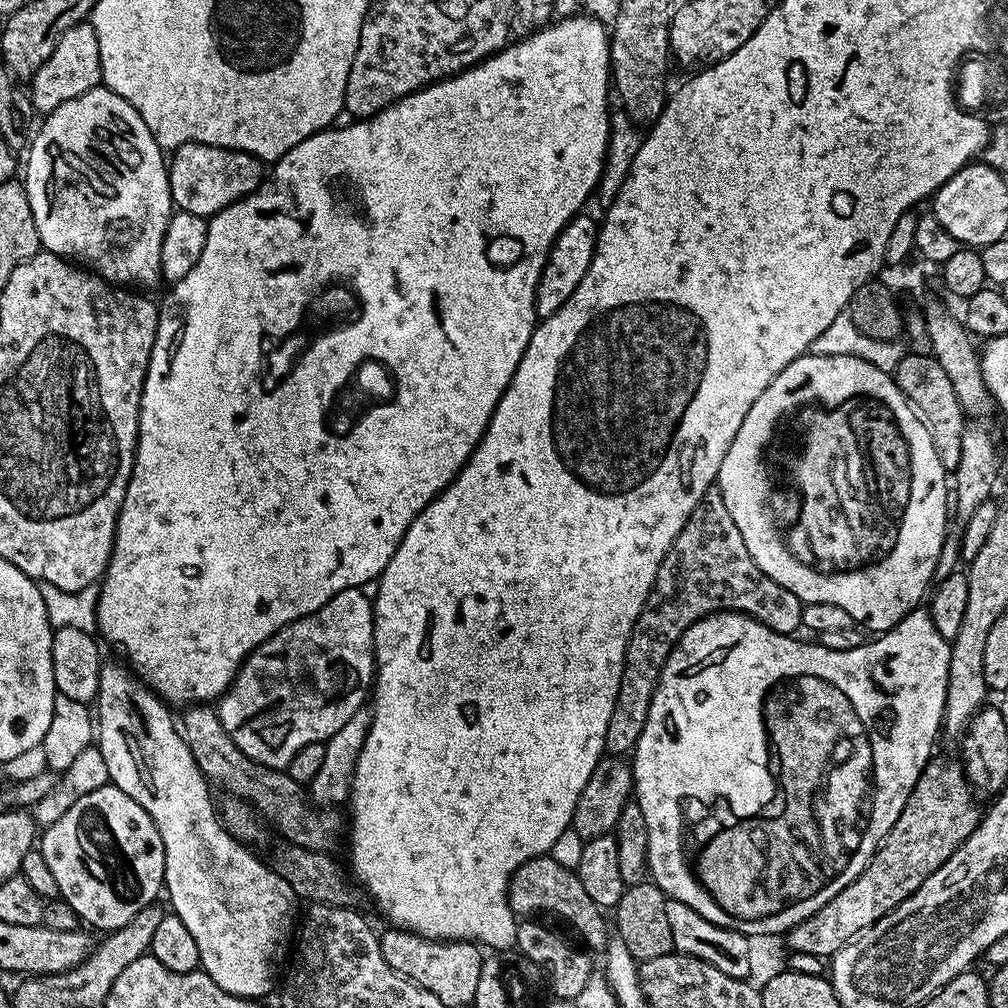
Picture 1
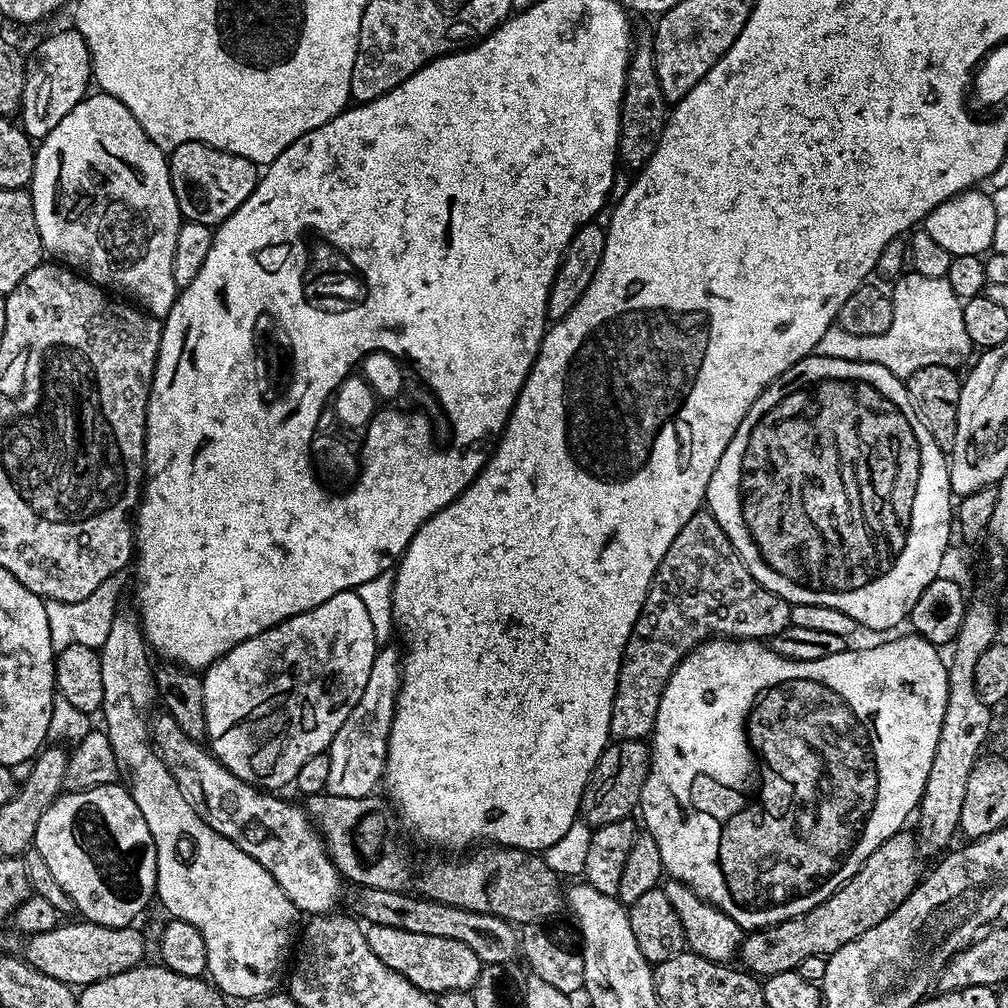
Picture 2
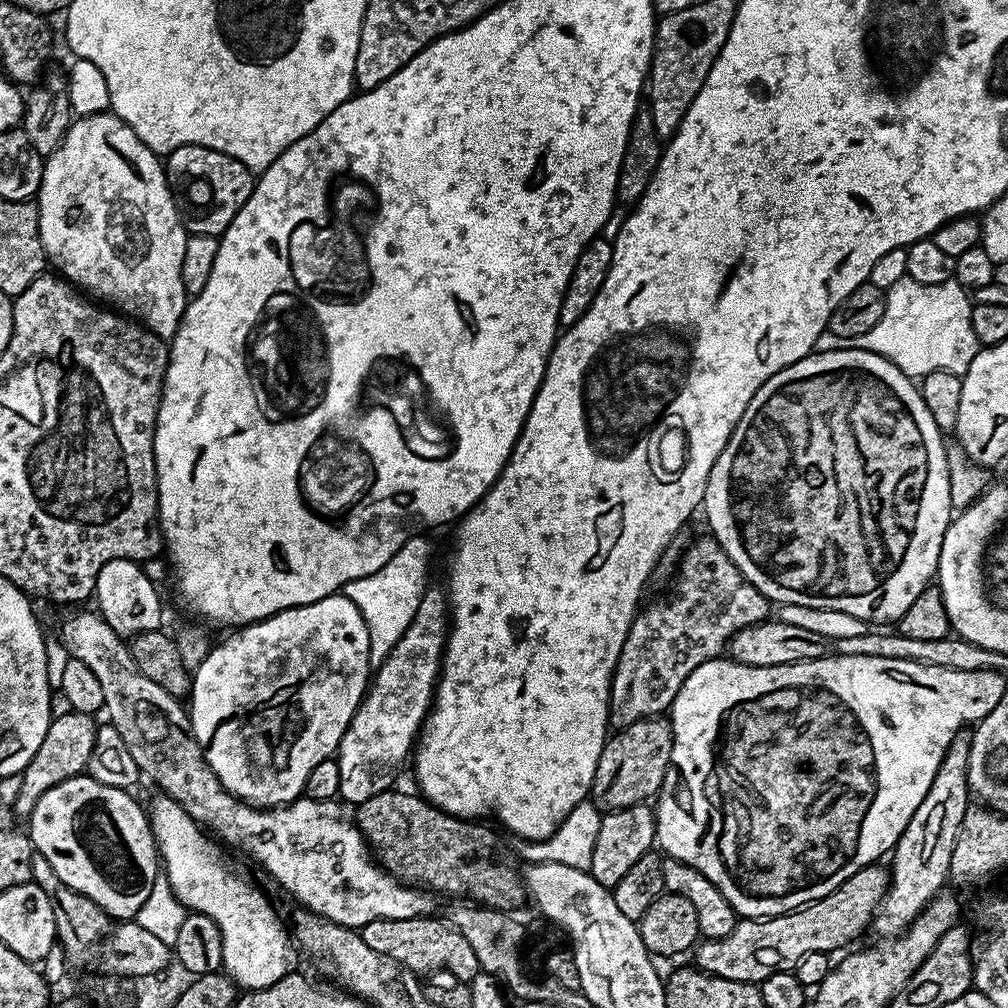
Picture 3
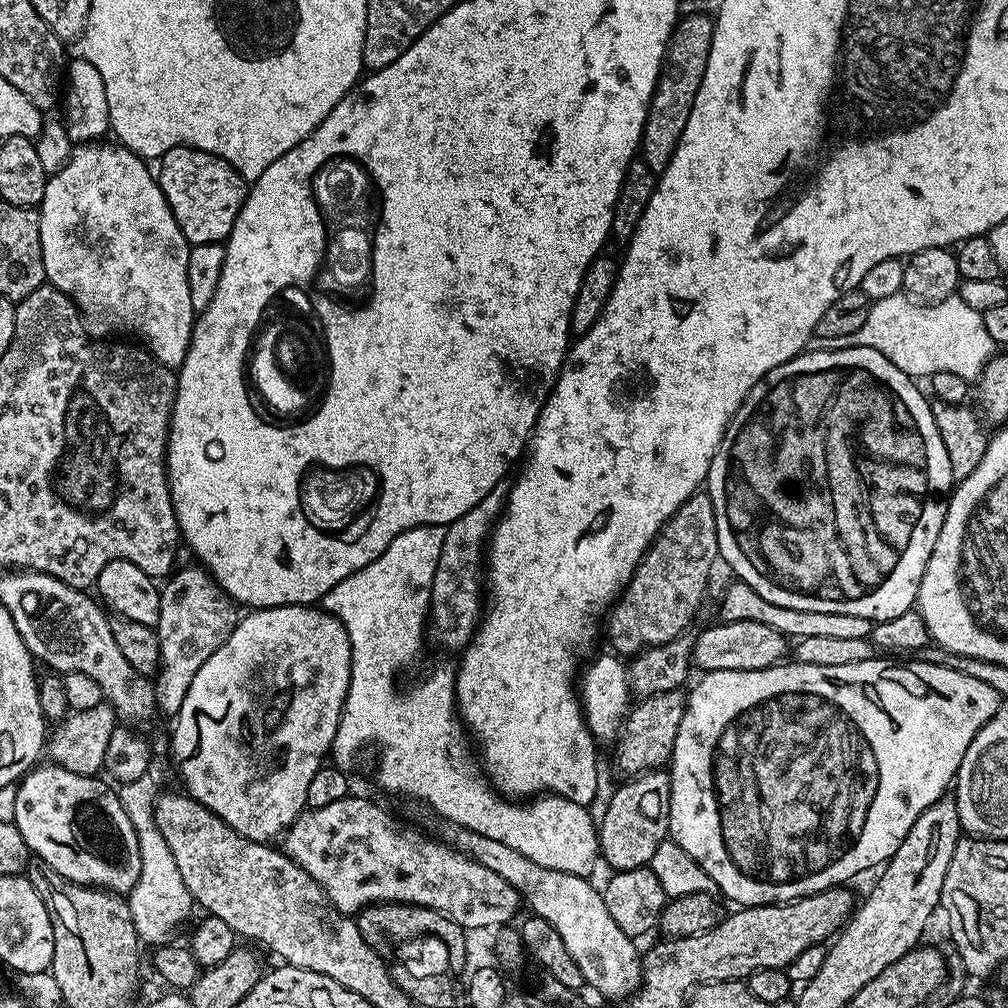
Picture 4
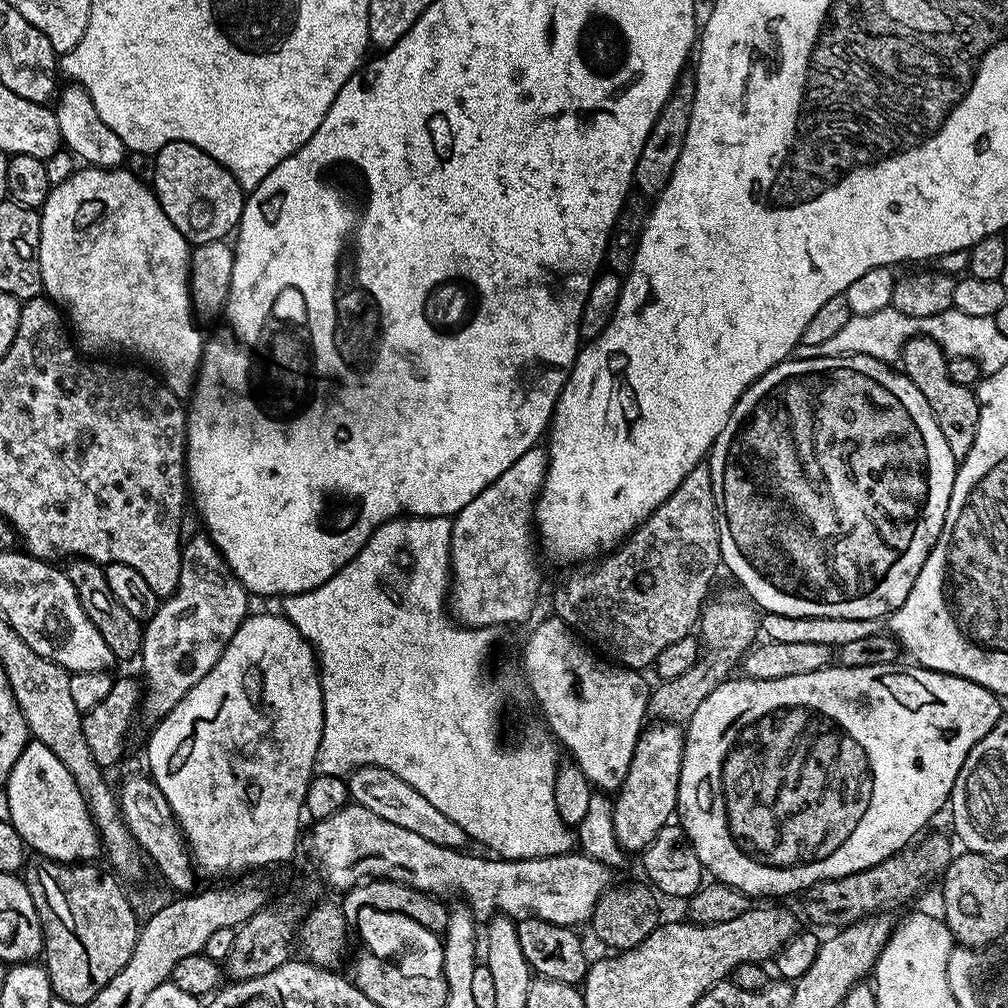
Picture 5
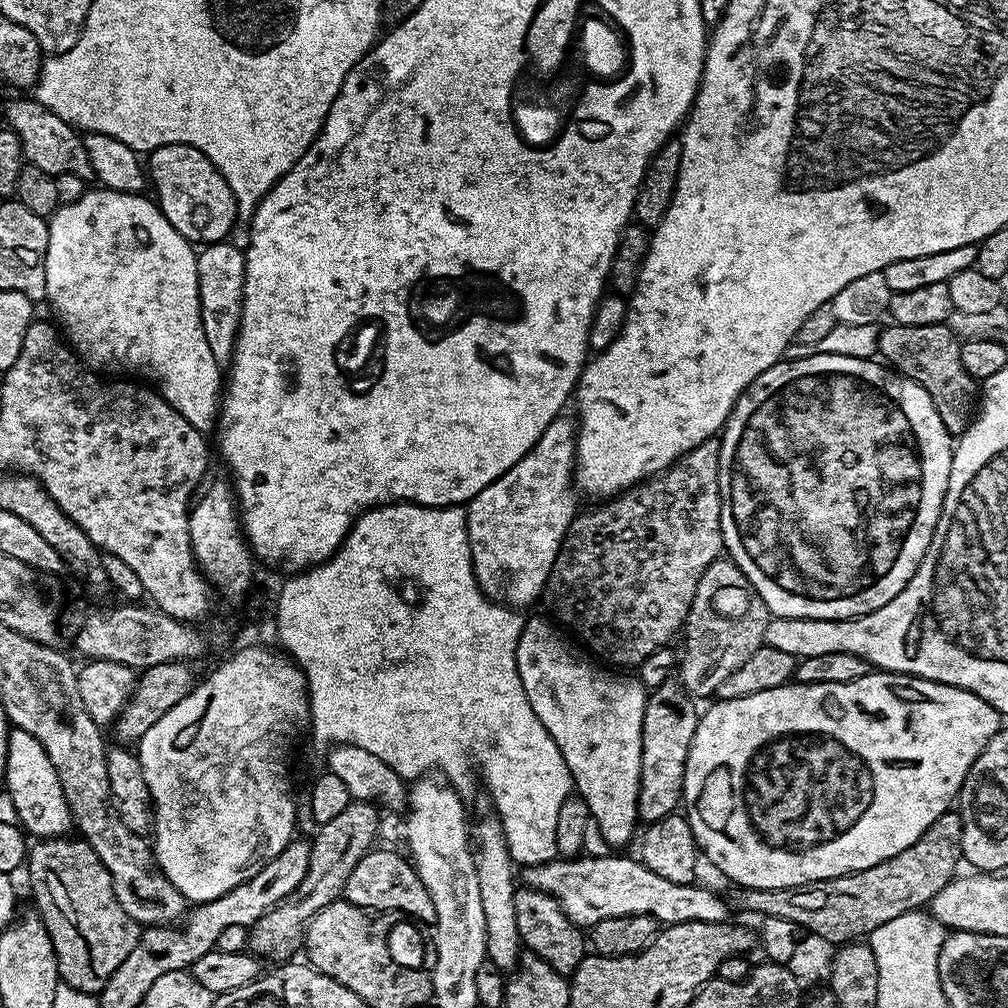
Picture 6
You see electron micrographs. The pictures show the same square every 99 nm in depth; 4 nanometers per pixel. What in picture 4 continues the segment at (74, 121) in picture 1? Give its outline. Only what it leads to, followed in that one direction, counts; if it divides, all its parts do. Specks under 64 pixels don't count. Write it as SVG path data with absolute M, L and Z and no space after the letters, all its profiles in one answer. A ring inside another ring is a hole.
M119 142L81 143L73 147L66 166L62 170L51 173L46 186L44 200L38 205L40 213L40 241L42 242L42 262L47 283L53 288L62 290L76 304L80 312L80 319L84 321L84 328L93 338L116 338L119 332L125 332L125 337L135 338L143 347L151 352L152 357L162 362L167 368L179 369L180 363L186 358L186 350L192 341L192 325L194 313L190 306L190 286L186 282L186 262L188 261L189 242L182 234L166 198L162 194L157 177L147 168L145 161L135 156L130 149Z

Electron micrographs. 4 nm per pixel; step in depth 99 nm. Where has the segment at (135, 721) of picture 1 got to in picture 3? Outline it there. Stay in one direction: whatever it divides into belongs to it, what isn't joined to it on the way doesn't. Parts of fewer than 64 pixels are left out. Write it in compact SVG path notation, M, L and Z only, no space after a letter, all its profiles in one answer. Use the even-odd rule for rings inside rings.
M111 560L102 566L96 579L94 593L98 614L122 638L131 638L143 632L161 631L164 608L160 605L160 592L156 584L134 560ZM156 794L150 804L148 822L155 834L156 848L159 859L162 861L162 874L169 880L174 894L184 905L188 912L201 912L206 914L218 926L222 936L222 968L226 975L232 979L233 984L240 990L257 992L263 988L274 986L283 976L289 975L292 964L293 945L290 943L290 932L280 921L276 908L256 888L251 888L234 869L228 868L226 861L220 857L220 852L204 837L205 831L196 823L174 798L163 794Z

